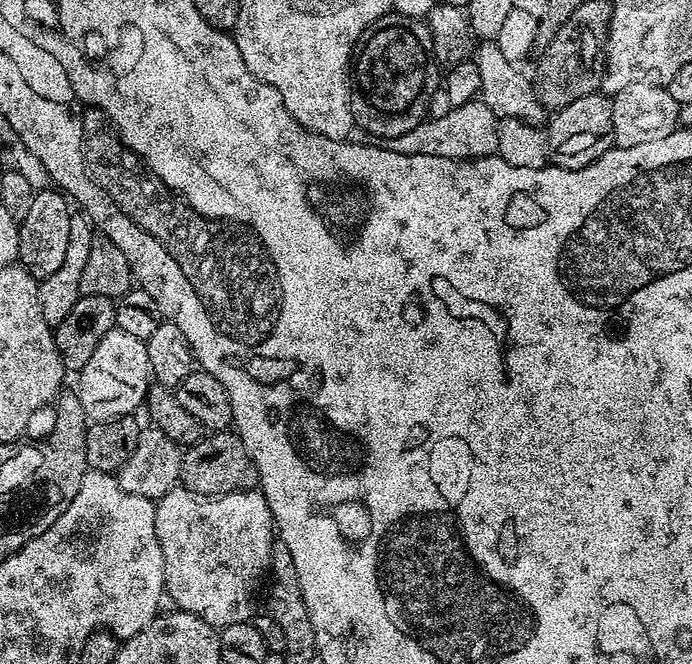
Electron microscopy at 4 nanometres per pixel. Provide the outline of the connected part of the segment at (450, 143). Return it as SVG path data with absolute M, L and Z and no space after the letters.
M477 98L457 108L453 107L450 114L442 118L425 118L421 124L414 126L414 130L406 130L406 134L384 140L382 146L398 154L430 154L455 160L494 156L498 153L498 117L492 113L490 106Z

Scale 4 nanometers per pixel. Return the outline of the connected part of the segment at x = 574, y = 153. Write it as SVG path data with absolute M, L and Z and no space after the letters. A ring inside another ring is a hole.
M599 91L586 98L577 98L570 106L559 109L556 116L547 121L548 158L557 168L584 168L590 162L606 154L614 146L614 122L612 102ZM552 120L552 121L551 121Z

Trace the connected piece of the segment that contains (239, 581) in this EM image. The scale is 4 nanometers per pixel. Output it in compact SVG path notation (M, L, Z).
M177 486L171 488L166 495L155 501L156 513L154 514L154 530L158 534L158 546L162 546L162 562L164 563L164 587L167 599L173 600L175 607L181 612L189 612L198 618L202 618L213 628L219 630L231 624L247 624L253 619L252 603L256 600L256 587L260 584L260 579L267 577L272 563L272 546L274 543L274 521L270 514L270 506L266 502L263 492L253 490L250 492L235 492L225 496L210 497L199 496L196 492L191 492L189 488Z

